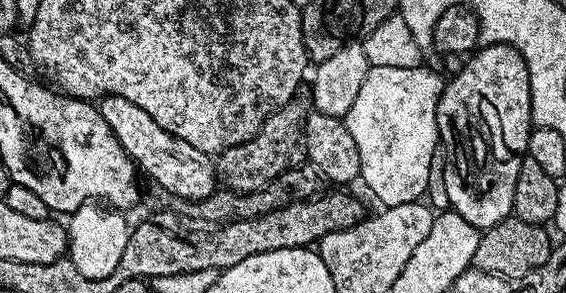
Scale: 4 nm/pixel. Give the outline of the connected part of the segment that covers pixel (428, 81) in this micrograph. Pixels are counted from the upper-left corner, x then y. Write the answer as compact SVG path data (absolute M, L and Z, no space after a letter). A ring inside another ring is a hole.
M434 72L413 73L414 84L390 84L386 92L378 96L379 104L374 104L373 75L364 78L364 86L360 86L360 94L356 94L356 102L352 102L352 110L344 117L348 126L348 134L356 141L356 150L360 150L362 163L361 183L370 187L370 192L379 200L379 205L391 208L401 204L412 204L421 201L426 195L428 186L428 166L432 166L432 154L439 144L438 123L436 122L436 106L440 102L440 94L444 87L443 77Z

